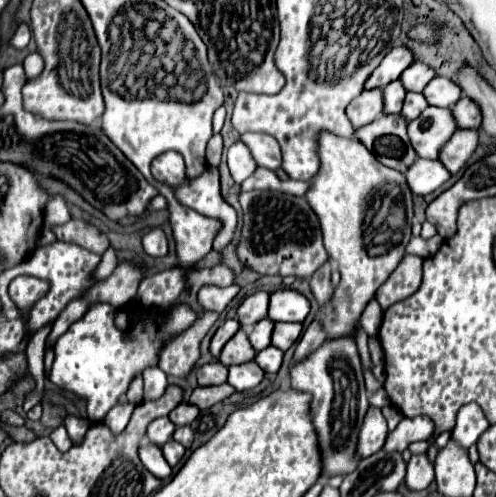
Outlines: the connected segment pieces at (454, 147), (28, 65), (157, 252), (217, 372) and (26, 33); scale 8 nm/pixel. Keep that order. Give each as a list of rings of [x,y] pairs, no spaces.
[[[456,129],[456,133],[448,141],[448,145],[444,145],[444,149],[440,149],[438,159],[454,175],[466,165],[466,161],[474,153],[476,145],[478,145],[478,131],[476,129]]]
[[[37,51],[26,55],[26,59],[24,59],[22,65],[24,65],[24,71],[26,71],[28,79],[38,77],[42,73],[42,69],[44,69],[44,61],[42,61],[42,56]]]
[[[152,229],[148,235],[144,235],[142,247],[152,257],[164,257],[168,253],[168,239],[166,239],[164,231]]]
[[[208,363],[198,367],[198,385],[222,385],[226,383],[228,367],[222,363]]]
[[[22,23],[22,25],[18,27],[14,39],[12,39],[12,45],[14,45],[16,49],[24,49],[24,47],[28,45],[28,41],[30,41],[30,29],[28,29],[26,23]]]

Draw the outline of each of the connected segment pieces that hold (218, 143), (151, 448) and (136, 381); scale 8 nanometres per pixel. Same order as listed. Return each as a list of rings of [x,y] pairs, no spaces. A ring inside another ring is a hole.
[[[214,135],[214,137],[208,141],[208,149],[206,149],[208,163],[214,165],[214,167],[218,167],[220,155],[222,155],[222,135]]]
[[[150,443],[150,445],[146,445],[146,447],[140,447],[140,449],[138,449],[138,455],[140,455],[144,467],[146,467],[152,475],[156,475],[156,477],[160,477],[160,479],[170,477],[172,469],[170,469],[170,465],[166,463],[166,459],[164,459],[164,455],[162,455],[162,449],[160,449],[158,445],[152,445],[152,443]]]
[[[136,375],[132,381],[130,381],[130,387],[126,391],[126,397],[128,397],[128,403],[132,405],[138,405],[144,397],[144,381],[142,381],[142,375]]]

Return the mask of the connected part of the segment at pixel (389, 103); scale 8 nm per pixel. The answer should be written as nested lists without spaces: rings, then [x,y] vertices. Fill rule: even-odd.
[[[398,79],[392,81],[390,85],[386,85],[386,87],[382,89],[382,93],[384,93],[384,111],[382,111],[382,113],[386,113],[386,115],[396,115],[396,113],[400,113],[402,101],[404,101],[404,95],[406,95],[404,87],[400,85],[400,81],[398,81]]]

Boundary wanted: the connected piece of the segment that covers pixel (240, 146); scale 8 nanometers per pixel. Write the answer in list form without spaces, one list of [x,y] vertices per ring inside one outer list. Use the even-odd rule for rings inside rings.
[[[234,143],[230,149],[228,149],[228,167],[230,167],[230,173],[232,173],[232,179],[240,185],[246,177],[250,177],[254,173],[254,169],[258,167],[256,161],[252,159],[248,147],[244,143]]]

